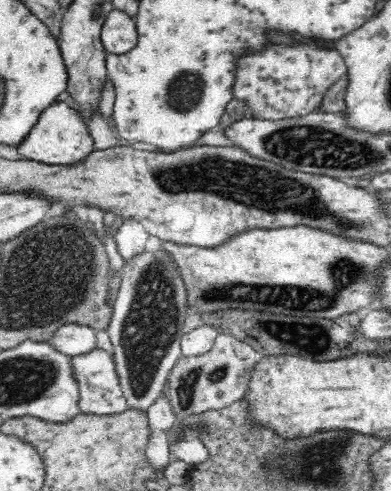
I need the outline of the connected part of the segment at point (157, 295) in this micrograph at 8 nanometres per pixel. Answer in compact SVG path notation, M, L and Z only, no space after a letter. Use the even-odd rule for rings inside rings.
M146 249L125 260L121 278L107 330L128 406L147 410L166 386L173 366L183 355L180 338L189 331L185 327L189 294L174 256L164 249L157 253Z

